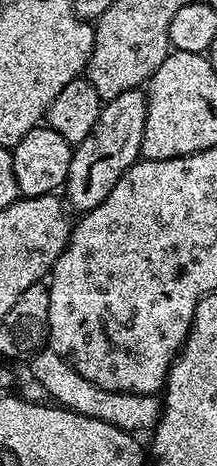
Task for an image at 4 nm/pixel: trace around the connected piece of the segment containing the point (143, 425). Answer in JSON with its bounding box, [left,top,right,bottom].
[30,346,161,434]

